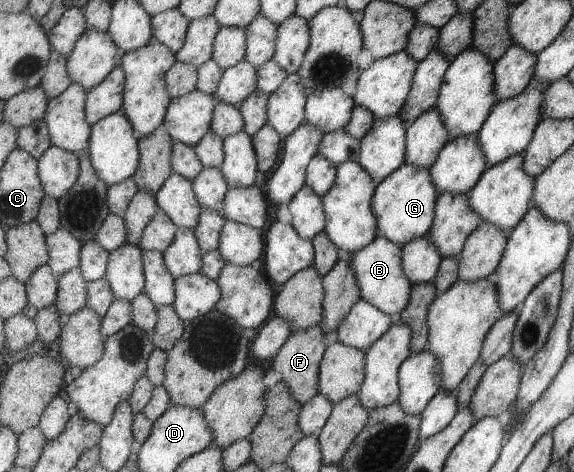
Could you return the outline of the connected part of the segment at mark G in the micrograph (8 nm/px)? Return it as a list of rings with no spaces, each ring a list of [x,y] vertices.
[[[404,163],[392,175],[378,184],[373,196],[373,209],[378,217],[379,236],[384,235],[393,243],[404,246],[411,240],[418,239],[431,232],[437,211],[437,200],[440,192],[431,173],[431,167],[417,167],[412,163]]]

